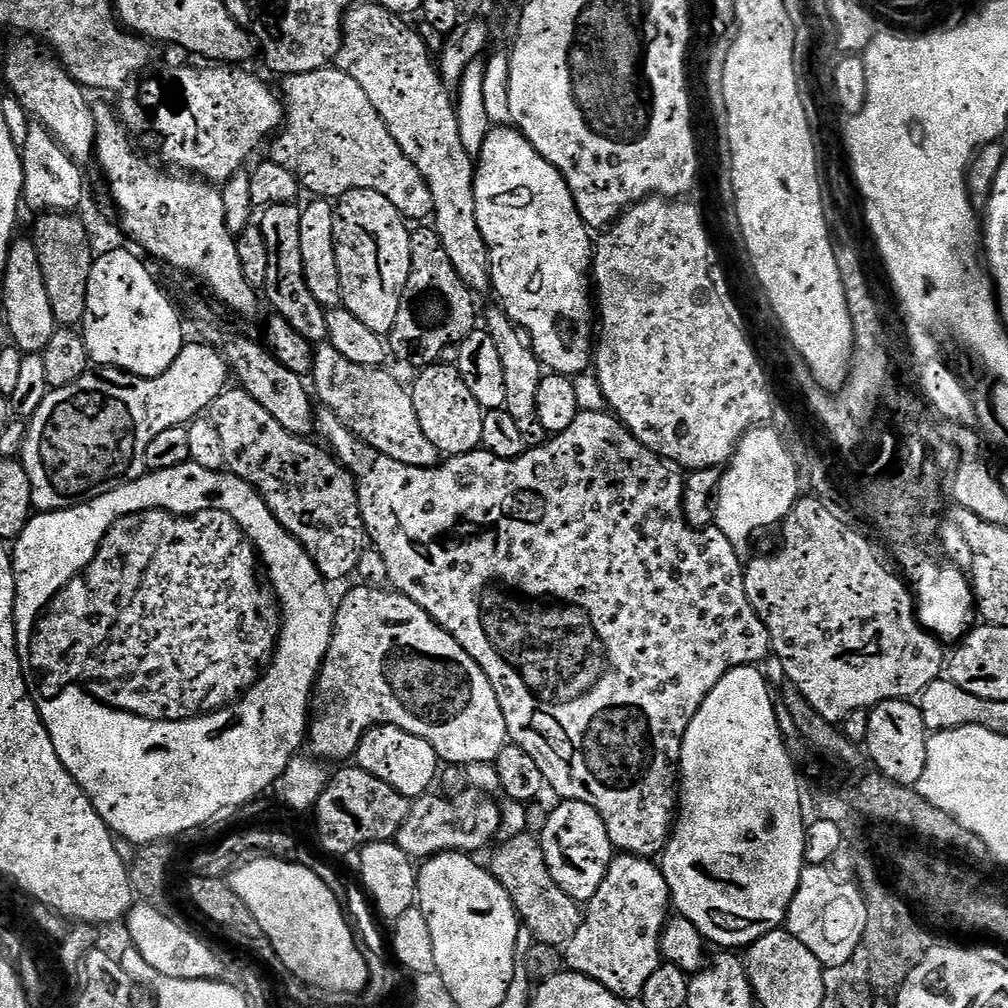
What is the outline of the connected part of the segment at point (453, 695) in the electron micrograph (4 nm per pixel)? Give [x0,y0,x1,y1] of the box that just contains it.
[306,588,510,766]

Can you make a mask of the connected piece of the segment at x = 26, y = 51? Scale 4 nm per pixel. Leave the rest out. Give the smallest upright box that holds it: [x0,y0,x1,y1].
[4,38,96,166]

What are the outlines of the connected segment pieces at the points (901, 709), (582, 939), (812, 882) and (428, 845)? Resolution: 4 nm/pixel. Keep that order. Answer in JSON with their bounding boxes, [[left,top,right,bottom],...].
[[867,700,929,786],[563,855,670,998],[786,866,868,969],[395,787,500,862]]

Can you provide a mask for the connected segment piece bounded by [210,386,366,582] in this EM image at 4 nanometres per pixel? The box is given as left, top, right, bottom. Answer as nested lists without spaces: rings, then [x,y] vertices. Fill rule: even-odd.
[[[239,386],[220,393],[211,406],[210,419],[226,450],[227,471],[254,486],[274,518],[310,554],[325,581],[346,579],[359,566],[364,544],[366,548],[356,479],[347,468],[319,443],[290,434]]]

